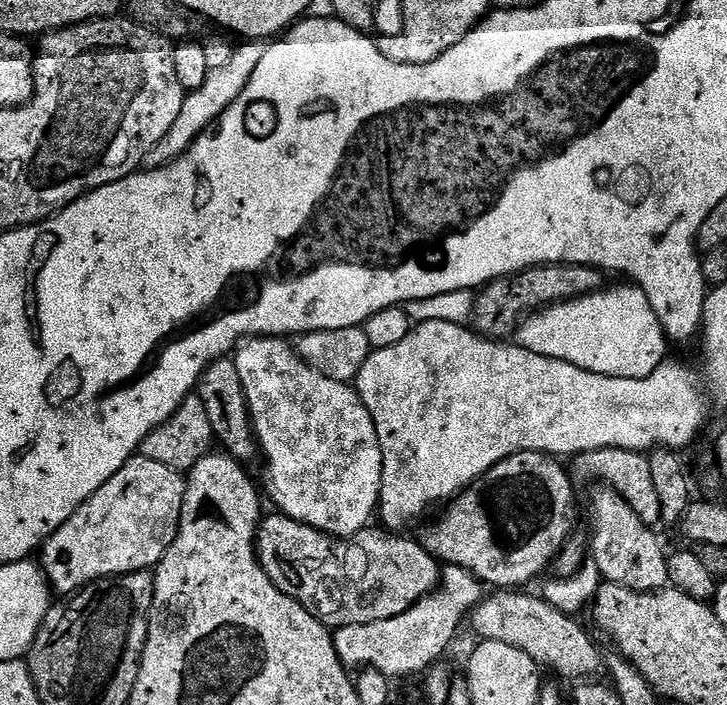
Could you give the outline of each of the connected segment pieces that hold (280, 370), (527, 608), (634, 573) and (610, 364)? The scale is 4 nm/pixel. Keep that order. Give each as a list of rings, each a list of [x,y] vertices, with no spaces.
[[[278,336],[245,339],[235,349],[234,359],[252,416],[252,431],[256,433],[262,460],[264,456],[268,463],[264,472],[268,479],[267,499],[269,496],[283,515],[333,538],[347,538],[369,527],[378,512],[384,467],[374,418],[370,418],[370,410],[366,410],[355,387],[318,374],[287,339]]]
[[[496,590],[485,595],[470,613],[470,624],[472,620],[472,628],[477,632],[477,637],[480,640],[506,642],[506,646],[514,646],[514,650],[522,650],[522,654],[530,654],[530,658],[541,669],[553,668],[561,676],[561,681],[579,682],[585,678],[599,677],[606,664],[605,653],[600,653],[599,646],[588,637],[587,630],[575,620],[574,615],[555,609],[540,594],[527,596],[526,593],[524,590]]]
[[[596,486],[592,492],[592,544],[590,540],[590,560],[596,563],[598,571],[604,575],[603,579],[609,584],[626,586],[635,592],[658,592],[661,588],[669,587],[668,583],[668,562],[666,551],[660,545],[660,540],[655,536],[653,529],[618,494],[611,486]]]
[[[608,286],[603,290],[592,292],[587,296],[580,296],[573,300],[563,300],[561,304],[549,304],[531,313],[531,315],[517,327],[514,333],[515,343],[519,344],[521,348],[530,350],[534,354],[542,354],[546,358],[570,362],[574,366],[578,366],[582,370],[590,370],[594,374],[606,374],[614,378],[638,378],[639,380],[646,378],[650,374],[654,374],[654,370],[658,370],[660,364],[665,363],[666,357],[669,355],[667,352],[668,347],[670,347],[670,341],[668,335],[662,330],[658,314],[654,314],[654,310],[650,306],[650,298],[646,298],[646,294],[641,288],[635,286],[628,287],[629,288],[609,288]]]

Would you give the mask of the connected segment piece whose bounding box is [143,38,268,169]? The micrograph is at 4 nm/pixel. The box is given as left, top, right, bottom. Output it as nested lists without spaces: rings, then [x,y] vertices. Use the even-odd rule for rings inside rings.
[[[252,38],[241,44],[244,45],[236,48],[234,58],[230,58],[230,62],[226,62],[226,66],[212,69],[206,82],[202,82],[202,86],[198,86],[198,90],[185,95],[182,111],[178,113],[178,122],[174,122],[174,126],[170,126],[166,138],[162,138],[162,142],[158,142],[158,146],[154,146],[154,150],[150,150],[150,154],[146,154],[143,162],[145,169],[160,168],[171,160],[177,160],[201,134],[209,131],[219,121],[221,114],[231,109],[242,94],[242,90],[246,90],[246,82],[250,82],[254,69],[258,67],[258,62],[262,62],[268,44],[260,38]]]

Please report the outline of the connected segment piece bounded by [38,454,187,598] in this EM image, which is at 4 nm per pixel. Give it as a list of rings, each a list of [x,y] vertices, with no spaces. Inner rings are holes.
[[[139,454],[127,460],[122,466],[122,470],[118,470],[118,474],[114,474],[110,478],[110,482],[106,482],[106,486],[99,488],[89,500],[82,502],[82,506],[78,506],[78,510],[74,510],[74,514],[70,514],[70,518],[66,522],[62,522],[62,526],[58,526],[58,530],[54,530],[52,537],[45,542],[42,551],[39,553],[38,560],[44,569],[44,577],[48,579],[51,591],[53,593],[61,592],[59,595],[67,598],[96,580],[107,580],[110,576],[125,576],[131,572],[155,569],[156,565],[160,563],[161,558],[166,554],[166,550],[170,550],[174,538],[177,537],[178,526],[182,518],[182,502],[185,501],[186,484],[187,481],[181,473],[162,465],[162,462],[154,462],[153,459]]]

